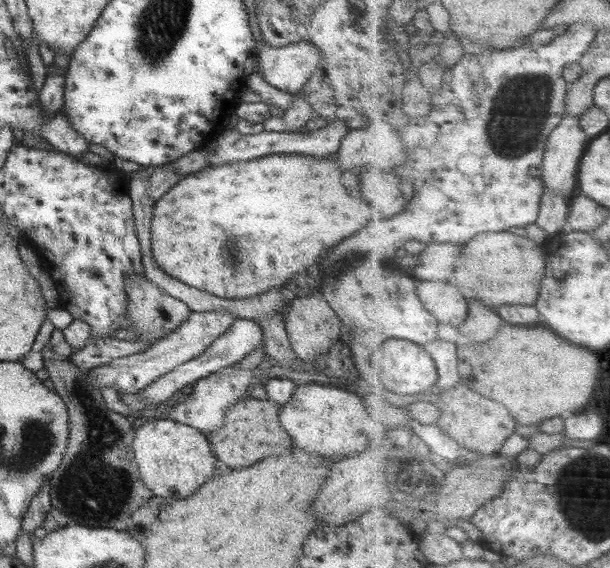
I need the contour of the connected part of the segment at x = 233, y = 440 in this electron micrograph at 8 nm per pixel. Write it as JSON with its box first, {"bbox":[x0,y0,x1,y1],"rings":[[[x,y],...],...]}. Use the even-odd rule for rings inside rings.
{"bbox":[206,398,292,469],"rings":[[[254,398],[239,400],[226,413],[224,427],[220,431],[212,431],[206,435],[212,453],[232,469],[252,467],[260,459],[266,459],[272,455],[286,455],[292,449],[292,439],[280,425],[278,419],[280,407],[279,404],[272,403],[272,401]]]}

